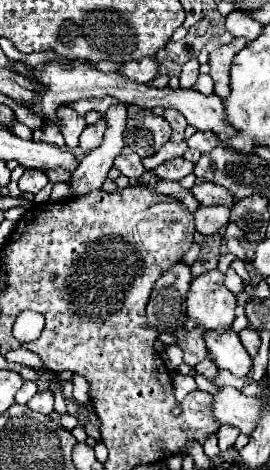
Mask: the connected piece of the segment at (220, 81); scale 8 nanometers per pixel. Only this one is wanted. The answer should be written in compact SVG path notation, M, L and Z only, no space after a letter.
M234 38L230 44L210 52L210 76L214 80L214 94L222 100L230 94L230 66L234 56L246 46L244 38Z

